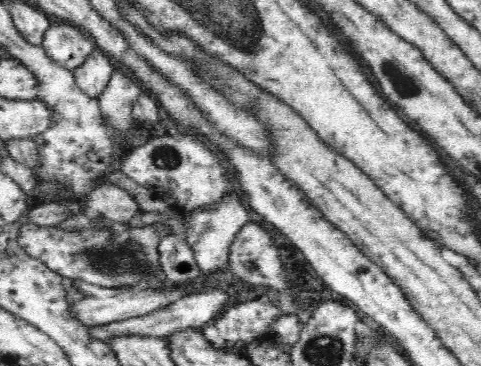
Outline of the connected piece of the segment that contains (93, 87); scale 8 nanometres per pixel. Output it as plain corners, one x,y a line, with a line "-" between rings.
97,46
90,51
90,55
84,59
80,67
72,70
78,87
90,97
98,97
104,91
114,67
110,63
109,56

